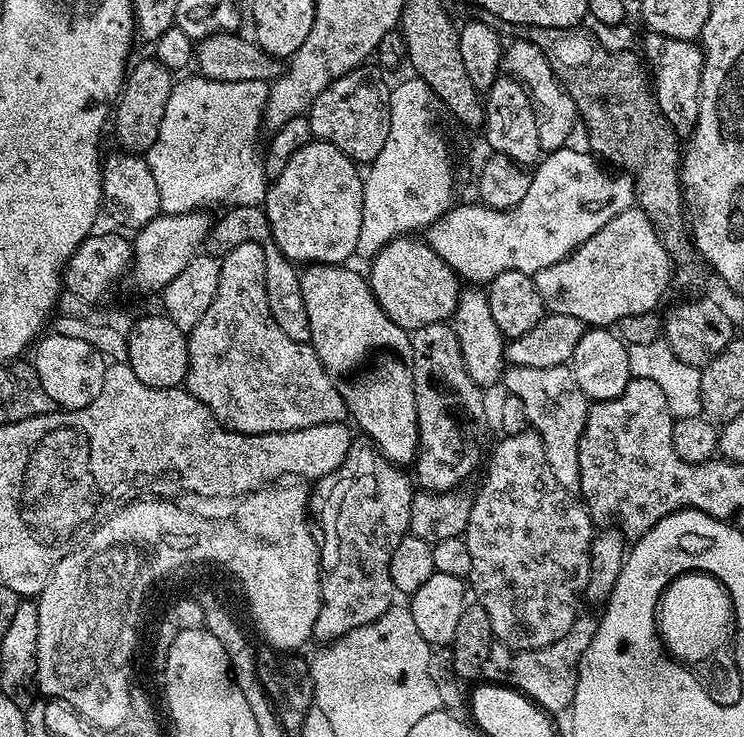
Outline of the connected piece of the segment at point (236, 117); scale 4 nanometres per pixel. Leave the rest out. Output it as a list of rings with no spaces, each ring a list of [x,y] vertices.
[[[194,74],[185,80],[177,79],[172,85],[172,93],[166,102],[166,114],[162,114],[162,126],[158,130],[158,138],[154,146],[146,154],[150,174],[154,174],[154,182],[158,185],[158,198],[160,199],[161,213],[169,216],[177,216],[183,212],[194,212],[197,210],[211,209],[211,204],[218,204],[222,200],[228,200],[235,194],[236,188],[244,184],[244,179],[248,176],[248,156],[256,152],[256,139],[260,136],[262,121],[264,118],[264,104],[268,100],[269,85],[265,81],[220,81],[210,80],[204,75]]]

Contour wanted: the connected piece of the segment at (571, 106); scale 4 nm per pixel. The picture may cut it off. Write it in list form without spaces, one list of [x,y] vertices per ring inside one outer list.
[[[516,40],[509,48],[507,45],[502,52],[503,71],[517,80],[532,100],[532,109],[538,122],[538,142],[545,153],[557,152],[565,147],[569,143],[568,135],[571,134],[572,127],[576,122],[578,124],[575,102],[571,95],[566,94],[565,85],[560,85],[553,61],[549,57],[548,60],[544,57],[543,50],[528,40]]]

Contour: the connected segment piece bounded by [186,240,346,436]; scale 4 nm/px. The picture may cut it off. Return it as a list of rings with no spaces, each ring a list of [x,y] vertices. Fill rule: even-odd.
[[[250,240],[235,246],[220,260],[218,294],[202,322],[187,333],[188,374],[186,391],[208,407],[208,415],[230,432],[247,436],[270,435],[271,432],[294,432],[319,424],[334,424],[346,416],[343,396],[337,381],[329,376],[311,343],[292,341],[275,324],[266,300],[264,281],[264,245]]]

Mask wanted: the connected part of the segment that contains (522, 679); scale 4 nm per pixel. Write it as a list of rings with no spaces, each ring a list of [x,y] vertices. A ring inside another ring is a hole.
[[[581,615],[573,622],[572,629],[562,638],[558,638],[558,642],[529,652],[515,653],[511,657],[513,659],[511,683],[533,704],[549,714],[560,712],[563,708],[564,711],[571,709],[572,699],[576,693],[576,674],[580,670],[580,660],[596,633],[597,623],[595,615],[593,617]]]

